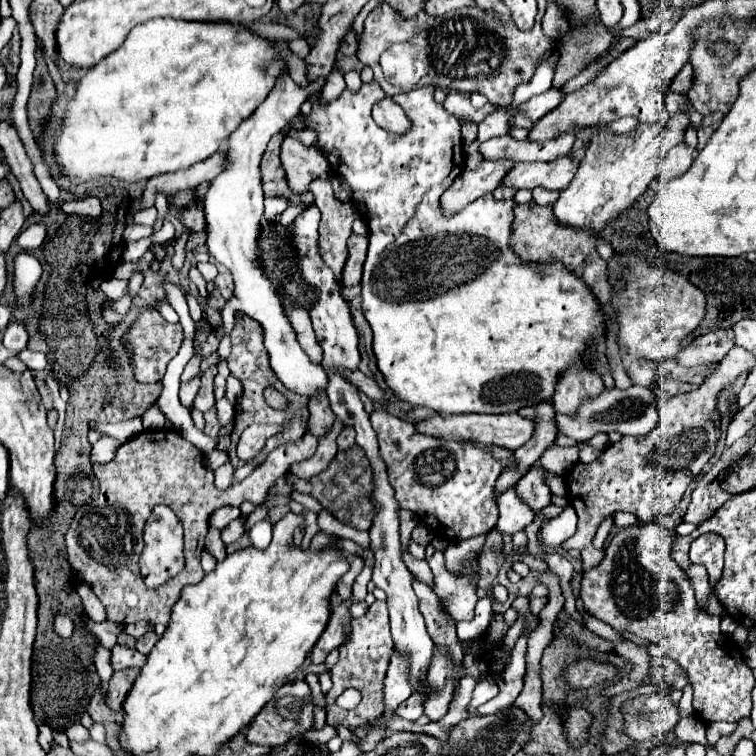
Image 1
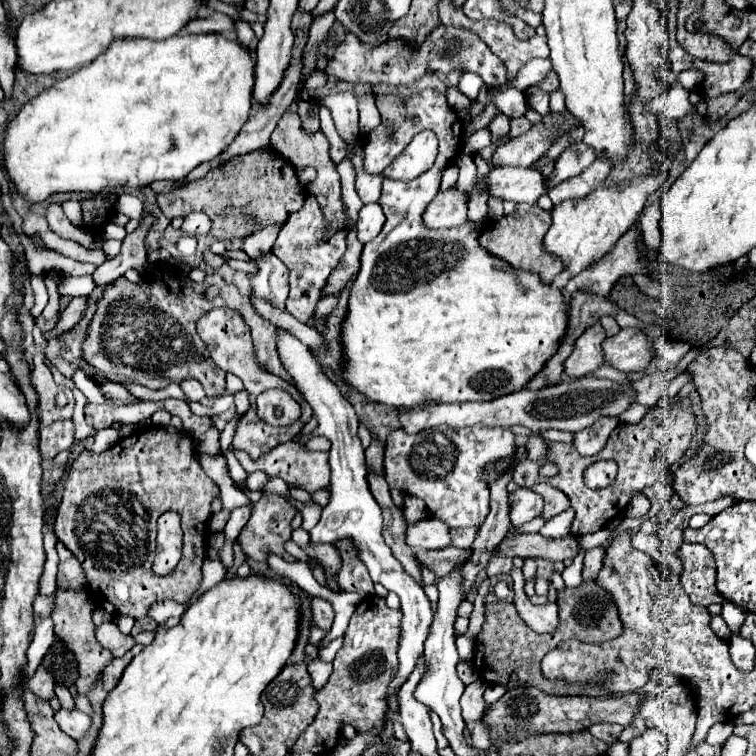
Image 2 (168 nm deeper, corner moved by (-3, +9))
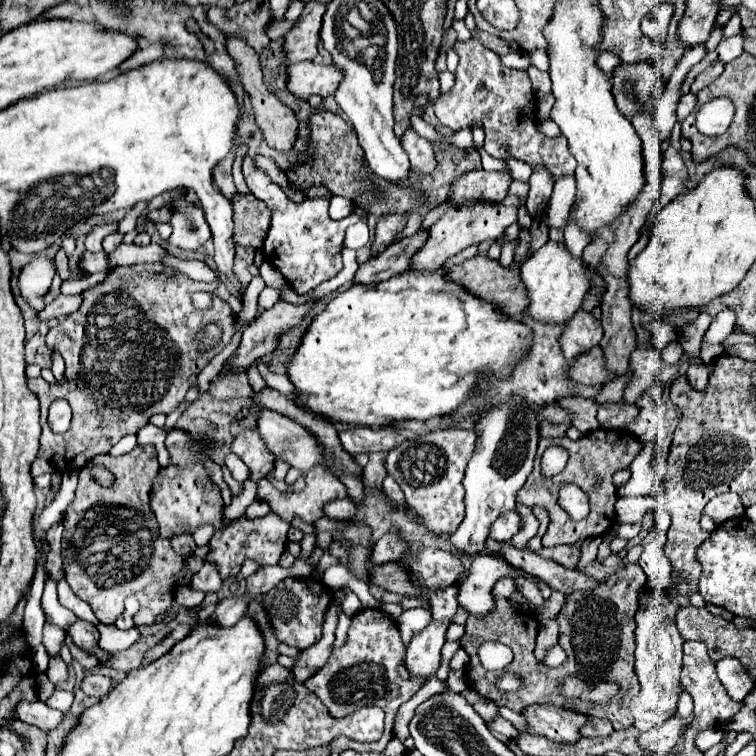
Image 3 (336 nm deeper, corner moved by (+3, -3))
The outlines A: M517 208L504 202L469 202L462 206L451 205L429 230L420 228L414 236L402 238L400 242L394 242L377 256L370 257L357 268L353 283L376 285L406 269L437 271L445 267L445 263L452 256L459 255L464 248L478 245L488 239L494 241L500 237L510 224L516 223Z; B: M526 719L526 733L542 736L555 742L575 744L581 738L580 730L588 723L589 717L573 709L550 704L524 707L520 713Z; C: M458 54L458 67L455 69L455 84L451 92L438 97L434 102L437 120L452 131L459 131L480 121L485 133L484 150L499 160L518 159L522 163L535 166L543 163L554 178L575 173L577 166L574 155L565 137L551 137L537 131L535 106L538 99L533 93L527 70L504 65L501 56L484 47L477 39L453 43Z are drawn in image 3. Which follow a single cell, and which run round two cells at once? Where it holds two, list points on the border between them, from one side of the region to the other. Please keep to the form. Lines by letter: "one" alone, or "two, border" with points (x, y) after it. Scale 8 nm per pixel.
A: two, border (429, 230), (427, 239), (408, 262), (409, 268)
B: one
C: one

